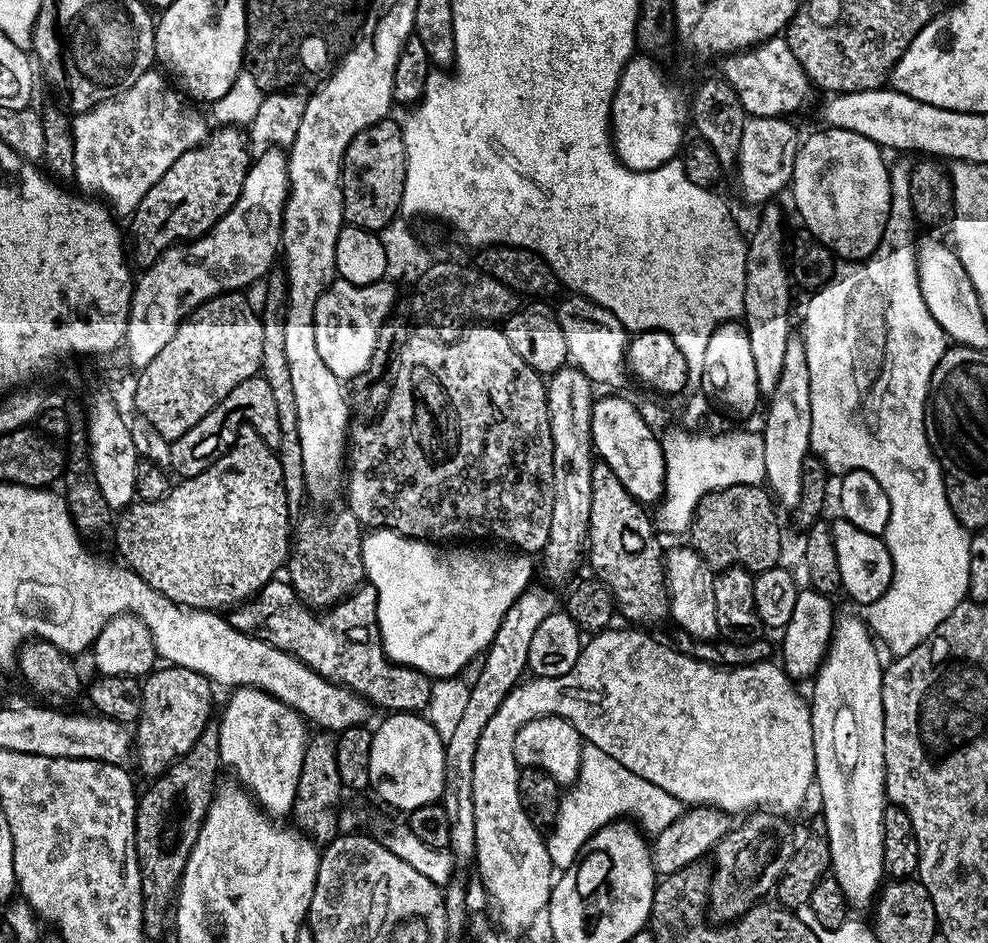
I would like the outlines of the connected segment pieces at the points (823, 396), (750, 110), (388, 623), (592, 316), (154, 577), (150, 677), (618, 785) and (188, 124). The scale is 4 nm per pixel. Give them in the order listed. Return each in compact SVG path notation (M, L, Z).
M891 169L892 177L892 201L888 211L888 221L884 227L884 233L880 239L880 245L875 252L866 260L849 260L836 265L836 273L833 274L831 282L822 286L816 292L807 297L808 305L804 308L804 332L802 339L806 350L806 362L810 366L810 445L833 444L831 467L834 469L849 470L861 468L869 471L882 484L886 495L890 500L889 524L886 526L882 539L888 548L888 559L890 561L890 579L882 595L870 606L872 620L870 628L873 633L892 651L893 657L905 656L914 646L922 643L927 636L932 635L936 628L968 596L968 583L970 582L970 544L972 537L969 529L964 528L958 522L954 510L948 501L948 490L944 487L944 473L940 470L940 462L928 445L928 435L924 429L924 407L928 405L928 387L930 378L938 366L946 347L946 337L942 326L934 322L930 310L926 306L926 298L922 298L922 290L918 280L916 269L916 245L917 237L912 237L912 224L914 225L913 208L908 203L910 191L908 189L909 169Z
M783 35L772 37L742 52L733 52L723 57L722 78L738 94L745 113L751 116L783 117L808 104L814 93L814 85L806 70L794 58L787 39Z
M377 528L375 530L369 531L367 535L364 536L364 541L362 542L362 562L364 563L364 575L366 577L367 583L376 592L376 630L380 634L380 645L384 648L384 653L388 655L388 659L394 664L403 664L406 668L413 668L418 670L422 674L426 674L430 678L447 678L447 677L459 677L460 671L466 666L468 662L476 655L483 653L487 649L488 645L492 643L494 634L498 634L498 626L502 622L502 618L506 614L506 610L510 610L510 606L514 606L516 599L524 593L527 588L533 583L532 580L532 560L531 555L525 554L519 550L504 550L508 552L495 552L492 548L484 548L488 546L476 546L480 548L464 548L468 546L441 546L436 542L429 542L427 540L416 540L412 536L403 536L400 532L392 532L388 528Z
M579 294L569 296L556 306L556 316L566 337L567 352L571 363L580 368L592 383L606 384L618 390L628 375L627 351L629 331L610 310Z
M251 438L233 443L228 451L220 455L217 460L206 470L202 470L197 476L190 476L179 481L180 485L169 487L166 495L160 500L140 500L133 502L123 509L114 520L114 545L120 551L119 559L132 571L137 572L146 583L158 594L170 598L181 608L203 608L205 610L228 610L233 606L253 597L277 575L276 572L285 567L290 555L290 536L288 540L288 503L286 502L286 490L282 482L282 466L279 455L269 445L259 438Z
M153 670L143 677L140 719L134 725L134 756L140 759L140 768L148 778L168 771L181 756L185 756L205 728L209 727L211 720L208 719L212 716L212 681L187 670L160 671Z
M585 743L580 749L580 769L576 780L560 797L558 818L546 836L548 853L553 869L563 870L575 864L581 855L584 843L607 824L621 818L631 818L645 833L655 834L666 830L682 815L682 805L674 794L638 778L634 770L626 770L618 758L610 758L606 750Z
M149 70L142 74L142 78L138 78L138 82L134 82L134 86L113 100L103 100L90 110L75 113L71 117L75 187L89 197L99 198L117 217L131 217L138 202L142 202L146 190L150 190L150 186L154 186L154 182L158 182L158 178L162 178L162 174L166 174L166 170L170 170L170 166L174 166L182 154L208 139L210 127L195 107L199 108L185 99L159 71Z

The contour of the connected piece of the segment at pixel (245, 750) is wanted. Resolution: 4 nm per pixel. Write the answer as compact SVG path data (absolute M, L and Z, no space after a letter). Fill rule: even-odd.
M241 686L231 693L228 705L220 716L218 731L220 733L220 763L228 768L241 780L243 787L254 797L257 804L269 817L288 816L294 806L298 774L302 774L302 758L310 739L309 733L304 733L306 721L299 712L289 704L283 704L269 692L261 688Z

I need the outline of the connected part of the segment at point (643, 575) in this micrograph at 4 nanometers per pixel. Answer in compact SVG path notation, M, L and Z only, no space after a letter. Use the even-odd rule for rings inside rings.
M603 462L592 465L592 481L594 482L594 494L590 498L590 526L586 541L586 560L592 563L595 579L605 584L612 591L612 599L616 602L619 615L633 620L633 625L648 626L644 624L660 624L667 621L670 616L670 597L668 594L668 582L664 571L665 553L660 553L660 540L654 520L647 512L645 505L638 503L622 486L618 480L618 474Z

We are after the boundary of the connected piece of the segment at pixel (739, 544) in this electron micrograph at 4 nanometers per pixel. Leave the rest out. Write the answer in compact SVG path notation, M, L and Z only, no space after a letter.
M752 484L730 485L728 488L714 489L697 504L695 519L690 529L691 547L704 557L704 563L712 570L739 566L755 574L775 568L781 563L780 520L776 517L776 512L778 513L777 505L767 487Z

